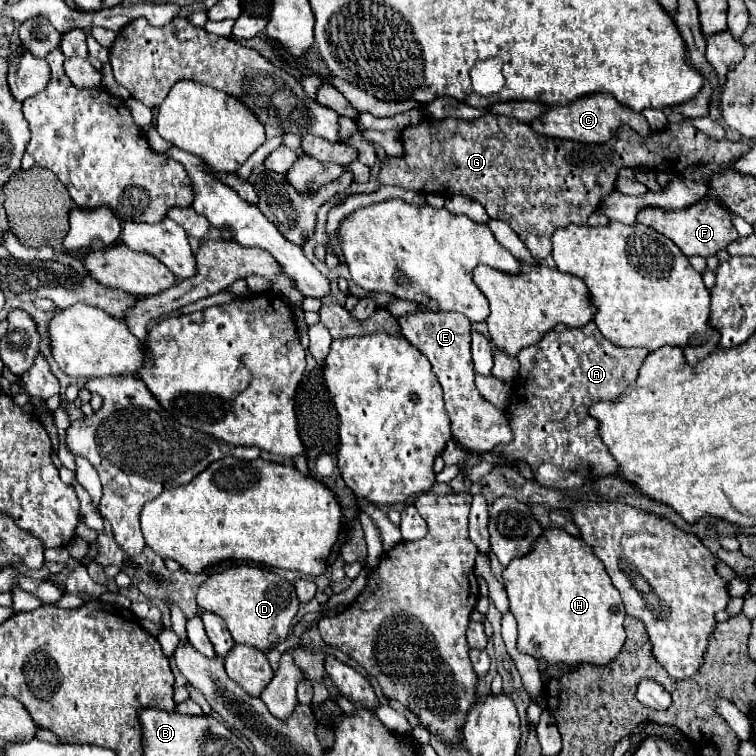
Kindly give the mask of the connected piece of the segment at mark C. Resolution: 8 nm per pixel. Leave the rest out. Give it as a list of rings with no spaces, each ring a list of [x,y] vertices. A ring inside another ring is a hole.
[[[591,94],[585,98],[579,98],[571,104],[565,106],[553,106],[549,108],[547,116],[541,116],[539,120],[531,122],[531,126],[545,136],[551,138],[563,138],[563,140],[575,140],[575,142],[585,142],[585,144],[603,144],[609,140],[611,134],[619,130],[621,124],[631,126],[639,136],[649,136],[651,128],[643,114],[637,114],[629,108],[623,108],[611,94]]]

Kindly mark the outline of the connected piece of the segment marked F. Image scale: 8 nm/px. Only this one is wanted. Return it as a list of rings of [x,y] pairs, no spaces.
[[[705,196],[699,204],[693,204],[691,208],[683,208],[683,210],[657,210],[657,208],[645,208],[643,212],[639,212],[637,222],[661,232],[663,236],[667,236],[669,240],[673,240],[687,258],[691,256],[715,256],[719,250],[725,250],[731,242],[735,242],[739,238],[733,222],[731,222],[731,214],[721,206],[721,202],[713,196]]]

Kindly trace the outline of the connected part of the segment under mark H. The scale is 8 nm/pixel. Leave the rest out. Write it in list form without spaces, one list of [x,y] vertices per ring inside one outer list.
[[[559,528],[545,530],[543,540],[539,540],[539,544],[535,544],[527,556],[513,560],[503,570],[503,584],[509,596],[509,610],[519,624],[517,648],[521,652],[547,664],[587,662],[595,666],[609,664],[621,652],[621,646],[625,642],[625,612],[619,590],[613,588],[603,562],[581,538],[575,538]]]

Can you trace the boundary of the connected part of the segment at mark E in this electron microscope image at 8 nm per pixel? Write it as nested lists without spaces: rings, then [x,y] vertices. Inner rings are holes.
[[[423,312],[399,316],[401,336],[407,338],[433,366],[433,372],[443,388],[445,410],[451,420],[451,434],[465,450],[487,454],[499,444],[513,440],[511,426],[505,410],[497,410],[487,402],[473,382],[473,360],[471,360],[471,322],[459,312]]]

